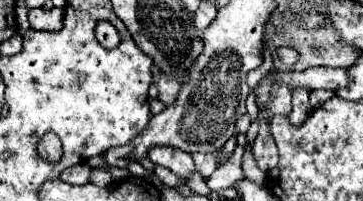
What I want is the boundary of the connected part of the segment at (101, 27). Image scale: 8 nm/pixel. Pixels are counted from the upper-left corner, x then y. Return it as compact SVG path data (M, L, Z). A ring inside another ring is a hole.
M97 21L95 37L97 37L97 41L99 41L105 49L113 49L113 47L119 45L119 33L117 33L117 29L115 29L109 21Z

